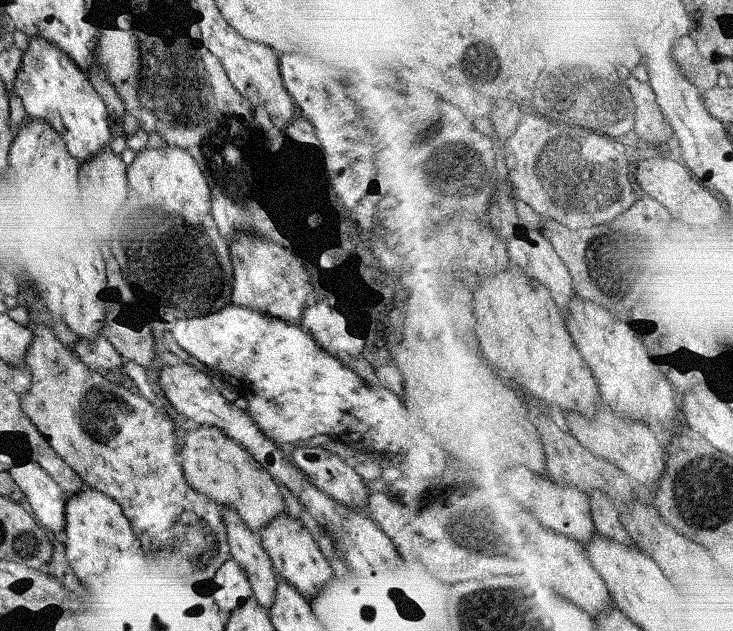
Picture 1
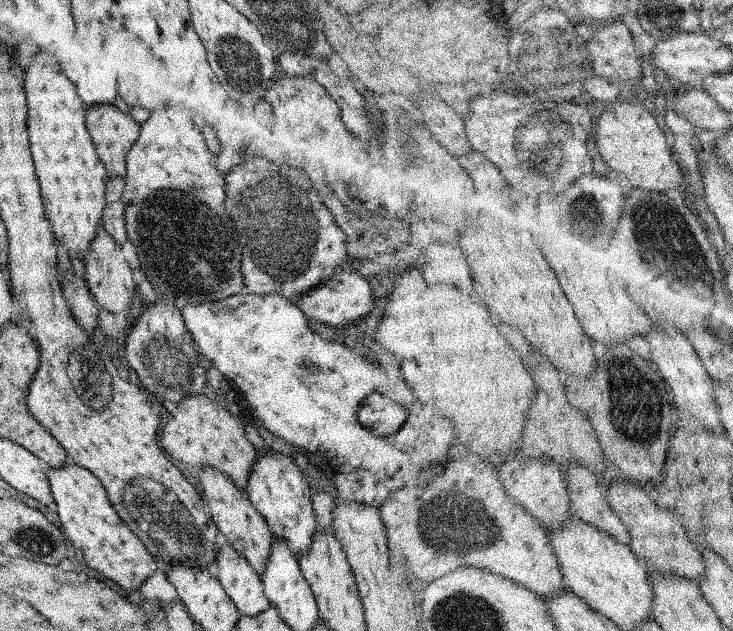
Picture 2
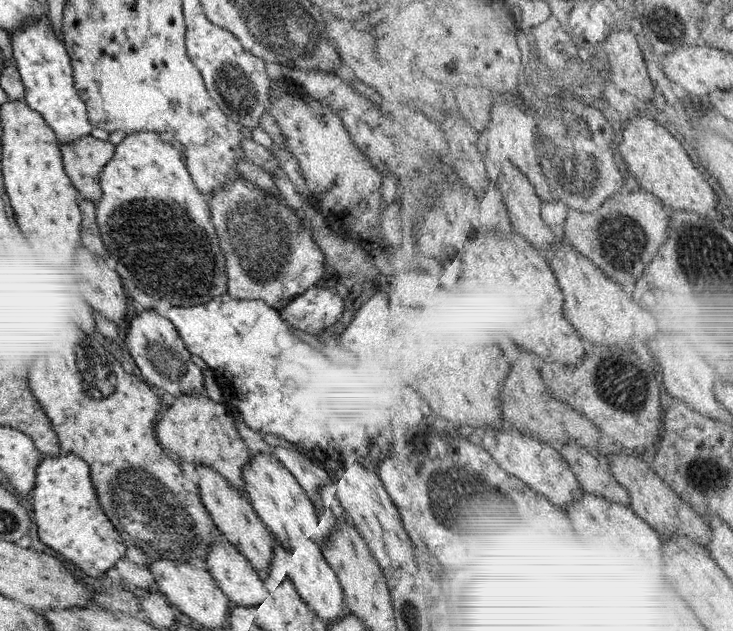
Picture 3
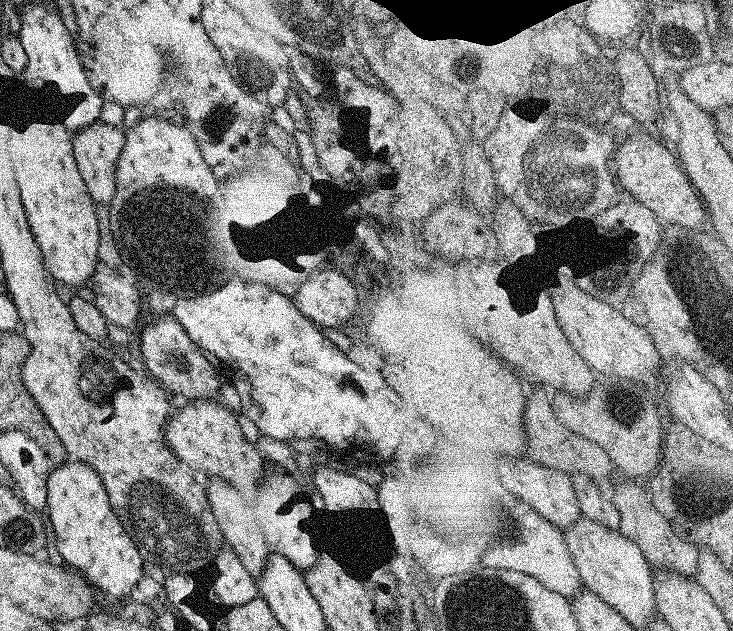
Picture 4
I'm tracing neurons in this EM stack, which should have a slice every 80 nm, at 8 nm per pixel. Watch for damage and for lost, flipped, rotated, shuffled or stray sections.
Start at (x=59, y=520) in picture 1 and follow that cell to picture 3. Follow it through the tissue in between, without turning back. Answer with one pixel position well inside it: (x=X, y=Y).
(x=12, y=451)

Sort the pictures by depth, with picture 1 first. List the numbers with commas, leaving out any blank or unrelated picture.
1, 4, 3, 2

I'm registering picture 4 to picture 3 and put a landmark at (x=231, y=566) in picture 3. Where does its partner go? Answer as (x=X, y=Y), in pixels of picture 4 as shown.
(x=226, y=563)

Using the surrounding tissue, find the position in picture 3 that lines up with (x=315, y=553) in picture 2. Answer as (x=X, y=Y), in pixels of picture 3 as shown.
(x=329, y=524)

